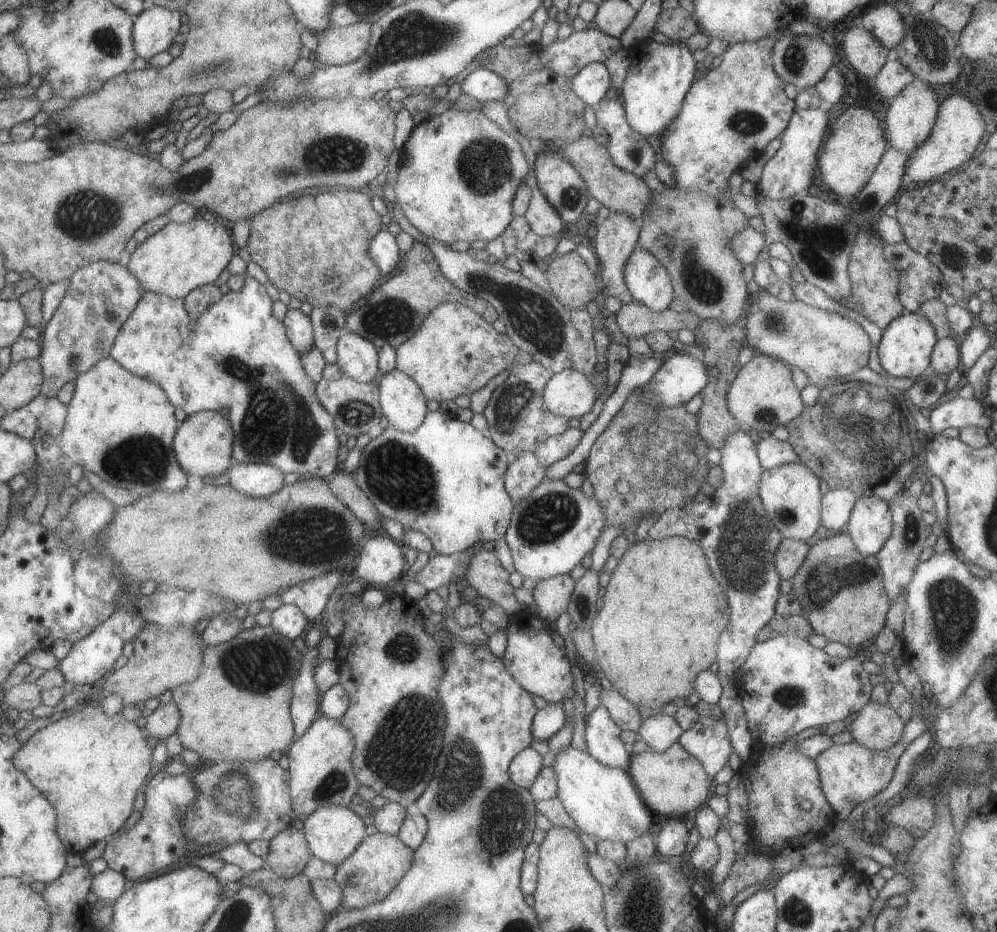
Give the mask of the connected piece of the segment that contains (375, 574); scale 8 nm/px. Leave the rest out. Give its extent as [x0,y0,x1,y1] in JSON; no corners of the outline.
[345,534,404,588]

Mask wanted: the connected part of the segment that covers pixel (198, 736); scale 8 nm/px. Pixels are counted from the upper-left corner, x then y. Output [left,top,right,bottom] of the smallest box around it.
[171,624,301,762]

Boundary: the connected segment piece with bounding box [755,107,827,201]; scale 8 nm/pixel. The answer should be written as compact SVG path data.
M825 107L816 109L795 109L787 126L782 132L780 146L773 156L764 164L756 186L756 194L773 200L783 200L791 195L807 190L813 172L818 164L819 146L823 142L823 132L827 128Z

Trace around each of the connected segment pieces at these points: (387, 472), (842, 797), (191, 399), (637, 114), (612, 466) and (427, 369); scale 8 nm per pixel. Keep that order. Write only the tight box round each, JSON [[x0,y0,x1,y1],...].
[[354,411,512,555],[813,658,934,821],[109,273,339,479],[618,38,696,138],[584,389,709,531],[396,303,519,403]]

